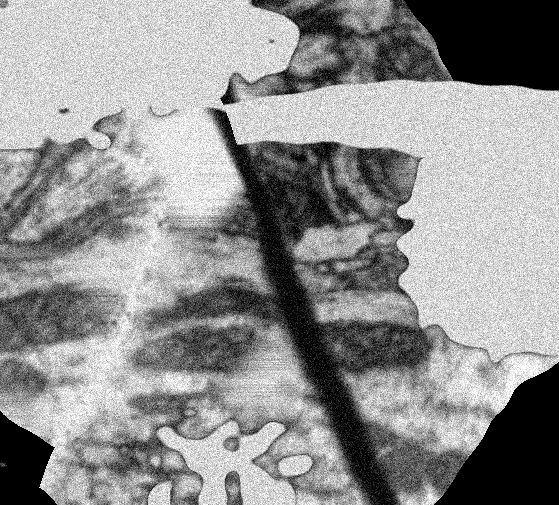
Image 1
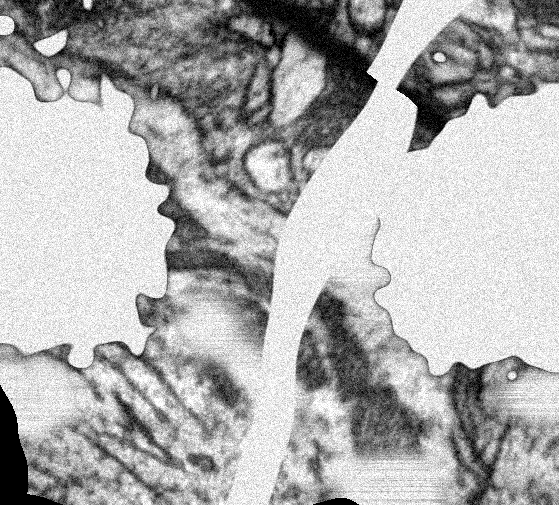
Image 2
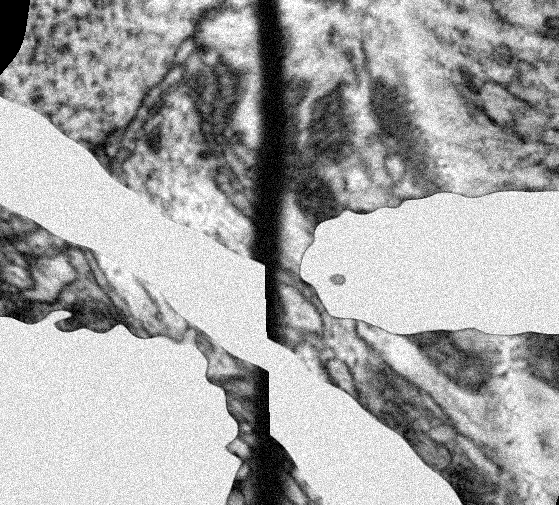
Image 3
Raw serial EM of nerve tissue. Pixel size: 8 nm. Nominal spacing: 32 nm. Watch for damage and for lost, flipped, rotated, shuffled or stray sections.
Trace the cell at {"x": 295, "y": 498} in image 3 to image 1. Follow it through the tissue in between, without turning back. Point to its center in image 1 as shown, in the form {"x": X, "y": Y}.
{"x": 384, "y": 237}

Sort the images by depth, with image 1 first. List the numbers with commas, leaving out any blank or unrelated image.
1, 2, 3

